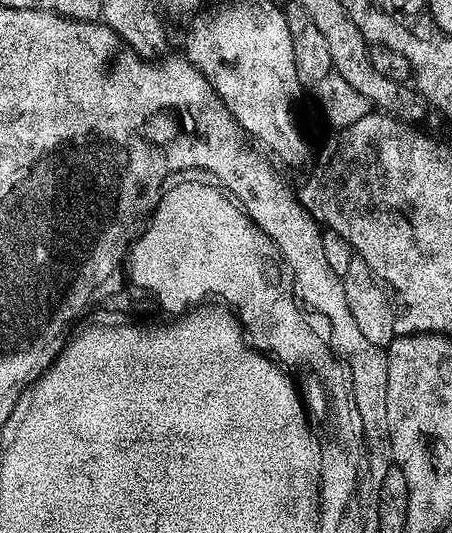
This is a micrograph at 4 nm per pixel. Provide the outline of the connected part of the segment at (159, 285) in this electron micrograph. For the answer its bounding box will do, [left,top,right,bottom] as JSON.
[128,181,312,364]

